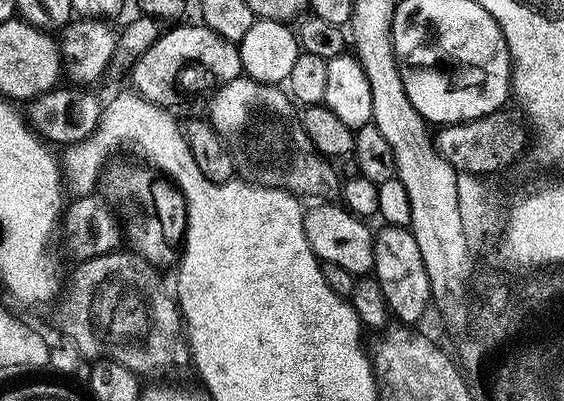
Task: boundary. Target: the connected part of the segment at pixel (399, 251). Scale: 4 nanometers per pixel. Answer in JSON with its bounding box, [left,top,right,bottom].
[374,226,433,326]

